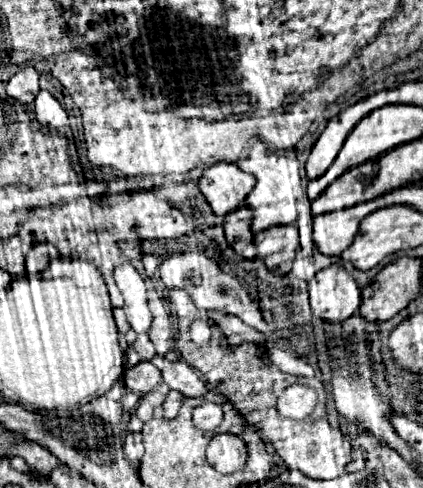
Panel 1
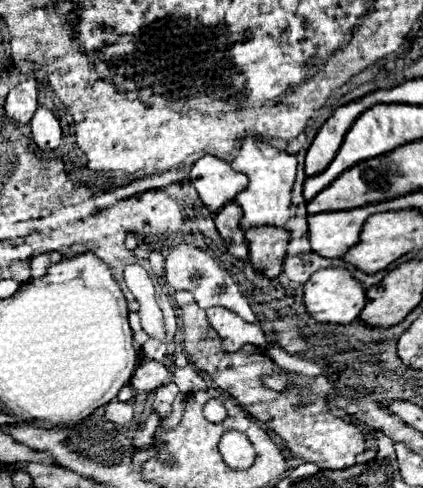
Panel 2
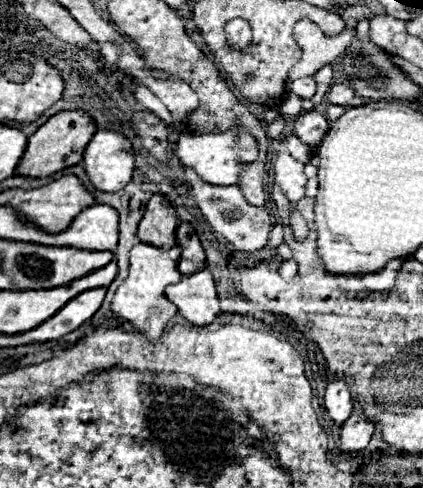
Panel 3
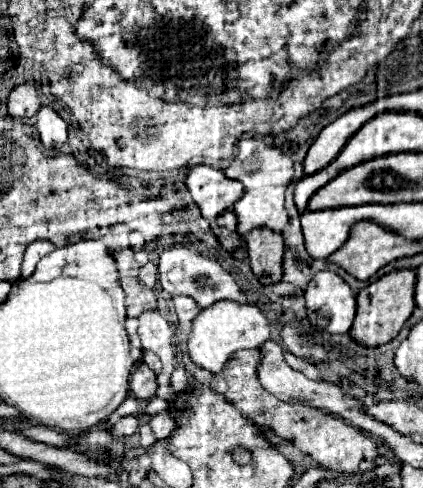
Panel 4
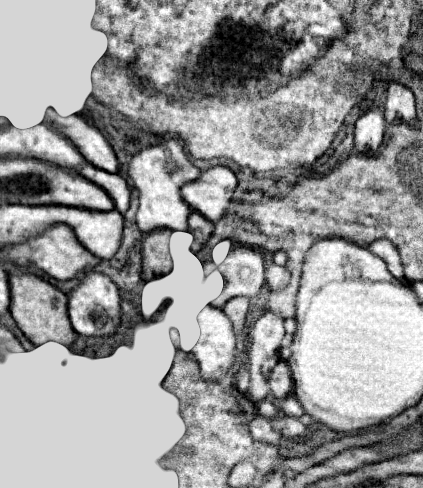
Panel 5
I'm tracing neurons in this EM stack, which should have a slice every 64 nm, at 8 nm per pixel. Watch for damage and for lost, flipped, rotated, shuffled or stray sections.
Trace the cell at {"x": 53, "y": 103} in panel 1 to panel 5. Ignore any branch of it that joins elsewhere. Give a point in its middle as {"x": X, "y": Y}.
{"x": 368, "y": 130}

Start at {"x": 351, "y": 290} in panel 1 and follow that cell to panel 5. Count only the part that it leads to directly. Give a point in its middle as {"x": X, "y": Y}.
{"x": 94, "y": 307}

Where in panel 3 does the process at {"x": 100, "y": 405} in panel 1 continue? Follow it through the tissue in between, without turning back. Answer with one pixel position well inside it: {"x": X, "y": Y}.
{"x": 341, "y": 95}

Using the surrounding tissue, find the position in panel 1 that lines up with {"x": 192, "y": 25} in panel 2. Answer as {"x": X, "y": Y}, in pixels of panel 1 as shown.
{"x": 194, "y": 24}

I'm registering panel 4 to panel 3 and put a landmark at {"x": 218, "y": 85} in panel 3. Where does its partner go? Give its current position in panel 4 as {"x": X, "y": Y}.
{"x": 246, "y": 399}

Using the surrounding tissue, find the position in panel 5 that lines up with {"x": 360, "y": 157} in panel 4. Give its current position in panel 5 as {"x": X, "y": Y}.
{"x": 62, "y": 157}

